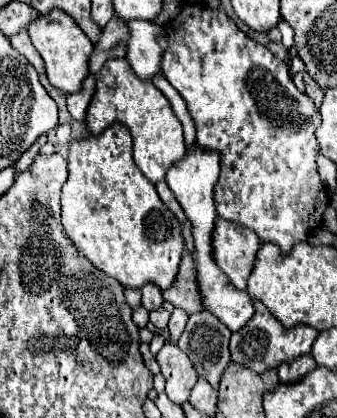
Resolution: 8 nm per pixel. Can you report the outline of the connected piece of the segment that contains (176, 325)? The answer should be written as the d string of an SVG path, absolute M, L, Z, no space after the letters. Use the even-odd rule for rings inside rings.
M174 308L172 316L170 316L170 322L168 322L168 328L170 328L170 334L172 334L172 342L176 342L180 338L180 334L184 332L184 326L186 326L186 320L188 320L188 314L180 308Z

